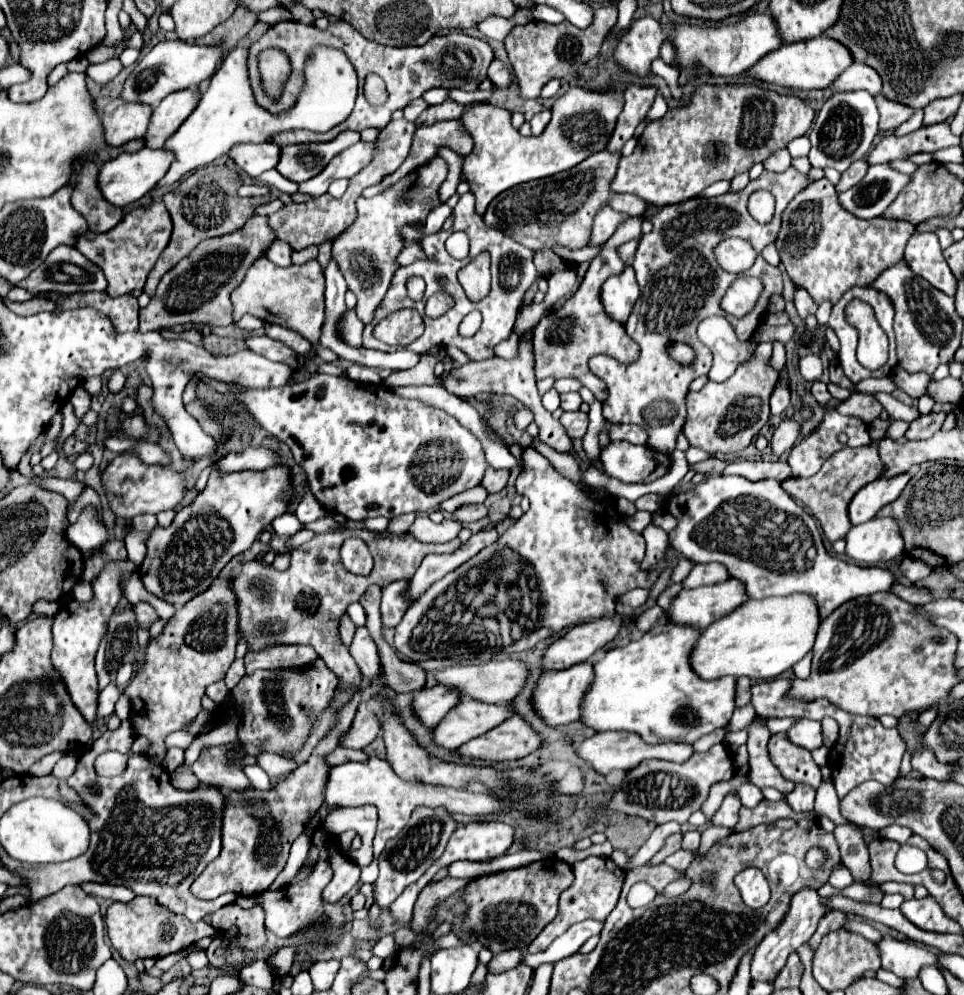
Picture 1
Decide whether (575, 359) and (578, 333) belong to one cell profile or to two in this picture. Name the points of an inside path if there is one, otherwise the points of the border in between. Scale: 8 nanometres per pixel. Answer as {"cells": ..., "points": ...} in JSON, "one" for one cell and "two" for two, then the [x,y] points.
{"cells":"one","points":[[576,347]]}

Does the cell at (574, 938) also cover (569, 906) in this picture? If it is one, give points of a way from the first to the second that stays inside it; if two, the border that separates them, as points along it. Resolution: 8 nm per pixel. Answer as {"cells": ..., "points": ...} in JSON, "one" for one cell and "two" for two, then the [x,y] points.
{"cells":"two","points":[[527,951],[529,953],[543,952],[546,948],[550,947],[550,944],[558,936],[565,934],[578,922],[583,922],[587,919],[605,921]]}

